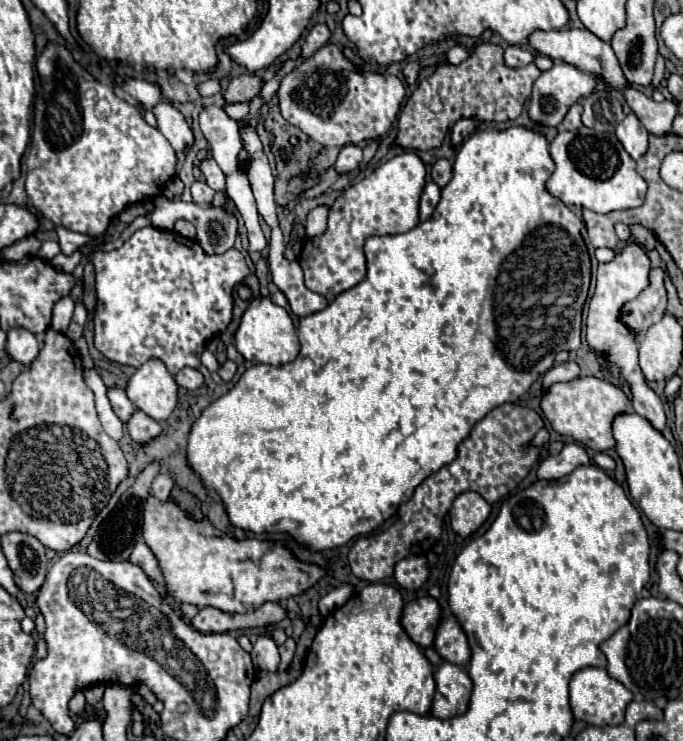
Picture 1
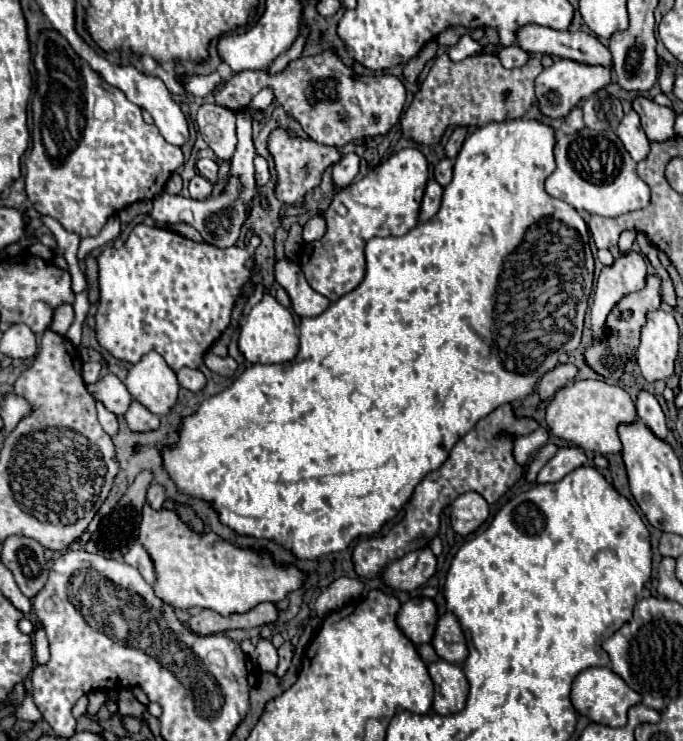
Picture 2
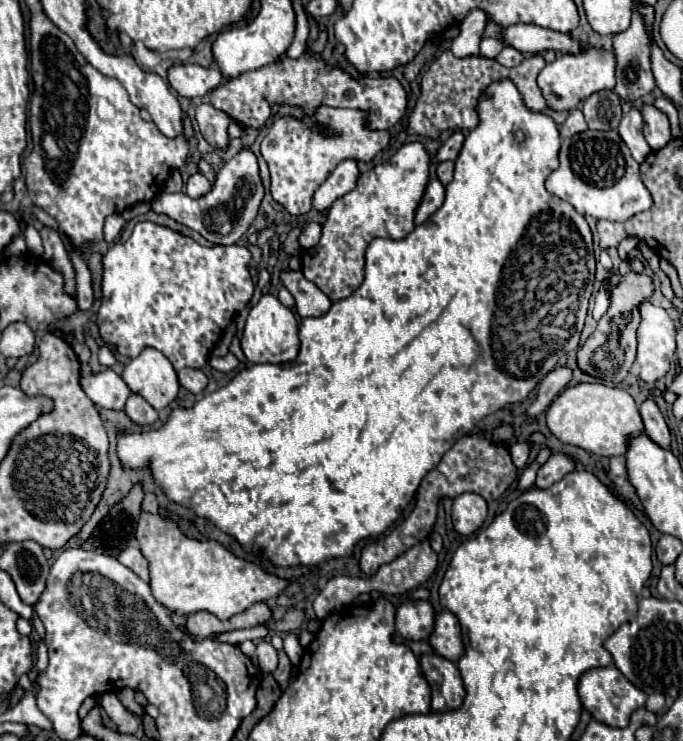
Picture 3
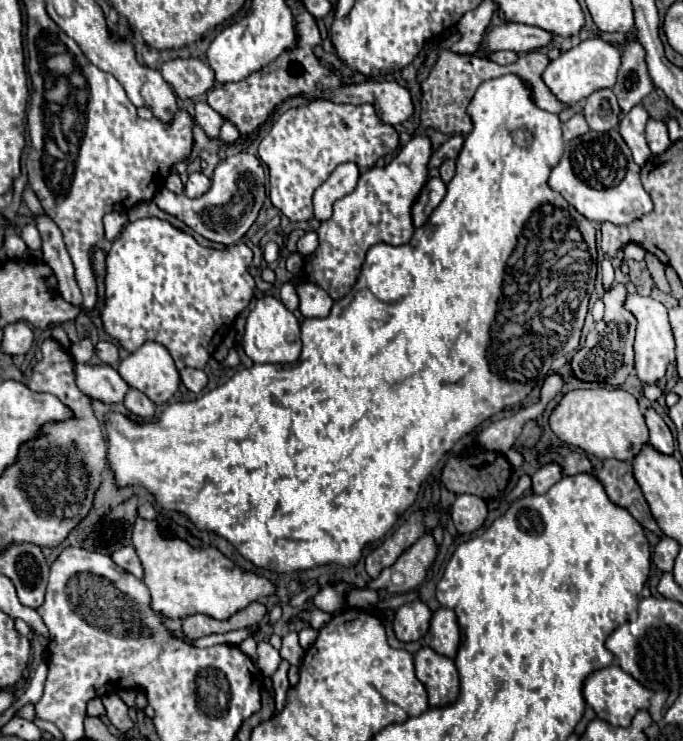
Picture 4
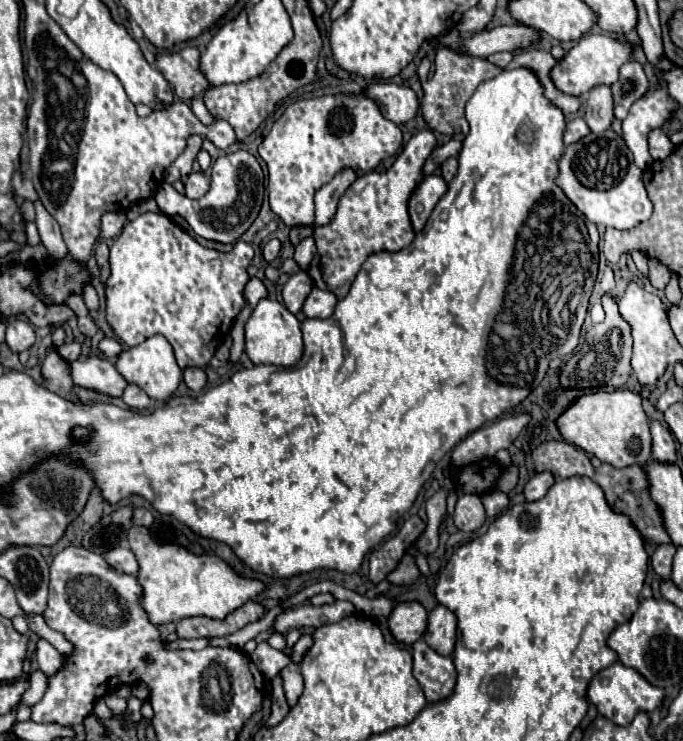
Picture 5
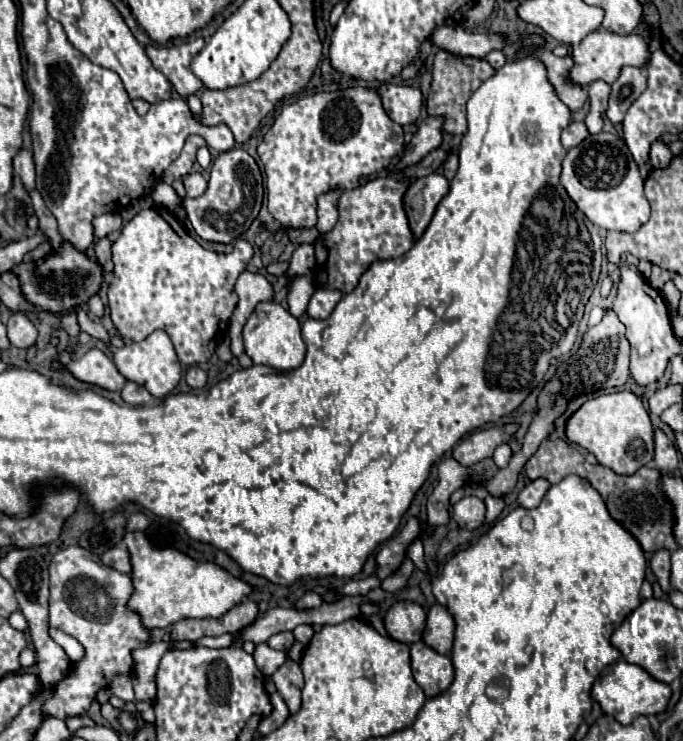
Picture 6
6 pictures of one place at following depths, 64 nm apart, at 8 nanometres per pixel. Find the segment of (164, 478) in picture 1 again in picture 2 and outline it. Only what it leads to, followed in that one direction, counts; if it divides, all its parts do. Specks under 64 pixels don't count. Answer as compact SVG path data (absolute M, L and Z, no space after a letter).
M152 484L152 486L148 488L146 504L148 504L150 508L154 508L154 510L160 510L160 508L162 508L162 502L164 502L164 490L162 490L162 486Z

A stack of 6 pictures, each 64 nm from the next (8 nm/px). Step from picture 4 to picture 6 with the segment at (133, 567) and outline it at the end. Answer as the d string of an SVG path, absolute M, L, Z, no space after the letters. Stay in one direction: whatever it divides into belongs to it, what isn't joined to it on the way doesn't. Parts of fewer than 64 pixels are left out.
M110 548L110 550L106 550L104 556L102 556L102 562L108 564L110 568L116 568L118 572L124 572L124 574L132 572L130 556L128 556L128 550L124 550L124 548Z

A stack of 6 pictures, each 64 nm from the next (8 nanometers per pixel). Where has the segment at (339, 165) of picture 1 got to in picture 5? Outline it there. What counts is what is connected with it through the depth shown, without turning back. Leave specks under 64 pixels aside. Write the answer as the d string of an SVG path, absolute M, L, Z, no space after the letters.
M346 168L342 172L338 172L332 182L328 182L326 186L322 186L316 192L316 198L314 198L314 202L316 202L316 226L324 226L324 224L332 222L340 196L346 192L346 188L354 180L356 180L356 172Z

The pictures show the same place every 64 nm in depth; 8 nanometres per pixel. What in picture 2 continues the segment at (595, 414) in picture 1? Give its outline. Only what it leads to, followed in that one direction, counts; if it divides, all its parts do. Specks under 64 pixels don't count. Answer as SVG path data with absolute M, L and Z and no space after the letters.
M580 380L570 382L560 388L546 408L546 422L554 436L572 442L582 450L592 450L596 454L620 454L622 444L618 438L620 424L636 422L636 406L626 390L600 380Z

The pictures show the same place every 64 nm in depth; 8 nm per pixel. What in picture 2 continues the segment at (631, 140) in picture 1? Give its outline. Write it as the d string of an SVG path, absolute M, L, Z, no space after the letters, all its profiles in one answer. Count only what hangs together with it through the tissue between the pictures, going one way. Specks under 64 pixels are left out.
M630 110L622 118L622 122L618 126L618 138L622 140L622 144L626 146L626 150L630 152L630 156L636 162L640 162L640 160L644 160L648 156L650 144L648 144L648 138L646 138L646 134L644 134L644 130L640 126L640 116L634 110Z

